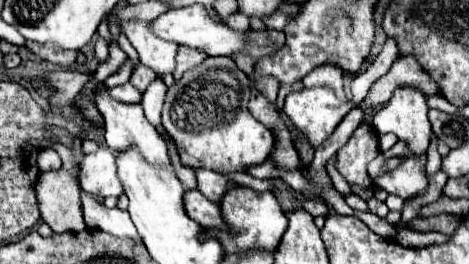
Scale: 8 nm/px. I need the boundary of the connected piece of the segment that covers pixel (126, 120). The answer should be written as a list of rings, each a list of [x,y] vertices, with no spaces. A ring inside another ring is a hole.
[[[103,86],[103,88],[95,90],[95,106],[105,120],[105,142],[107,142],[109,148],[125,150],[127,146],[137,146],[137,150],[141,150],[141,154],[143,154],[143,158],[147,158],[147,162],[167,166],[169,170],[173,170],[173,166],[169,162],[169,156],[167,156],[167,146],[165,146],[163,138],[159,136],[159,132],[155,130],[155,126],[149,124],[149,120],[145,118],[141,104],[117,102],[109,96],[107,88]]]

